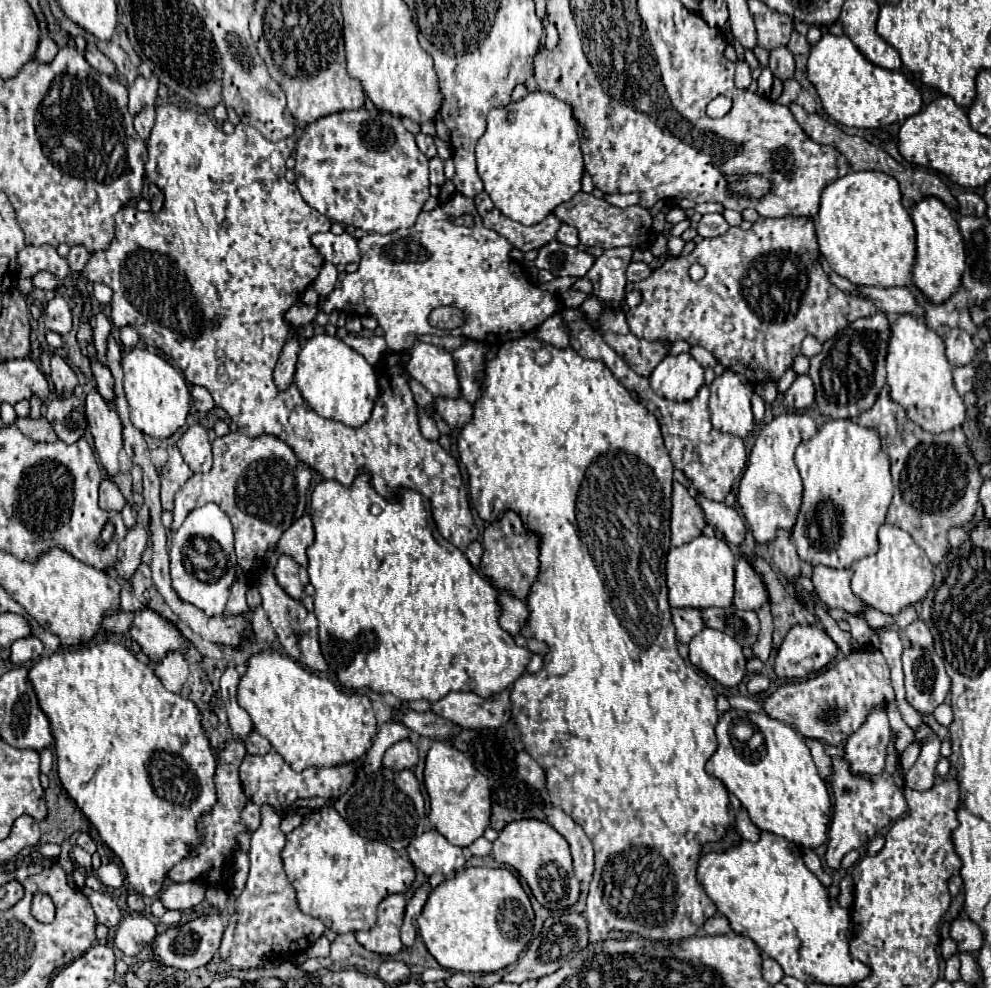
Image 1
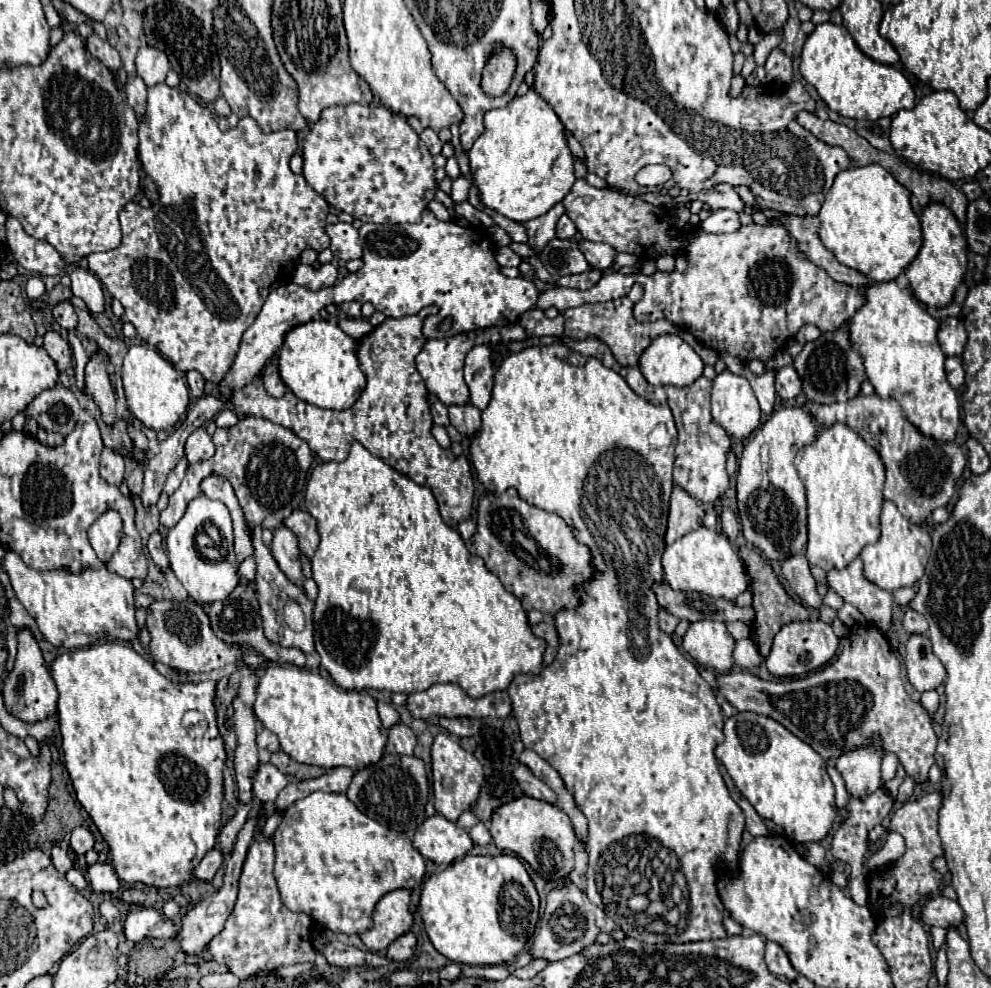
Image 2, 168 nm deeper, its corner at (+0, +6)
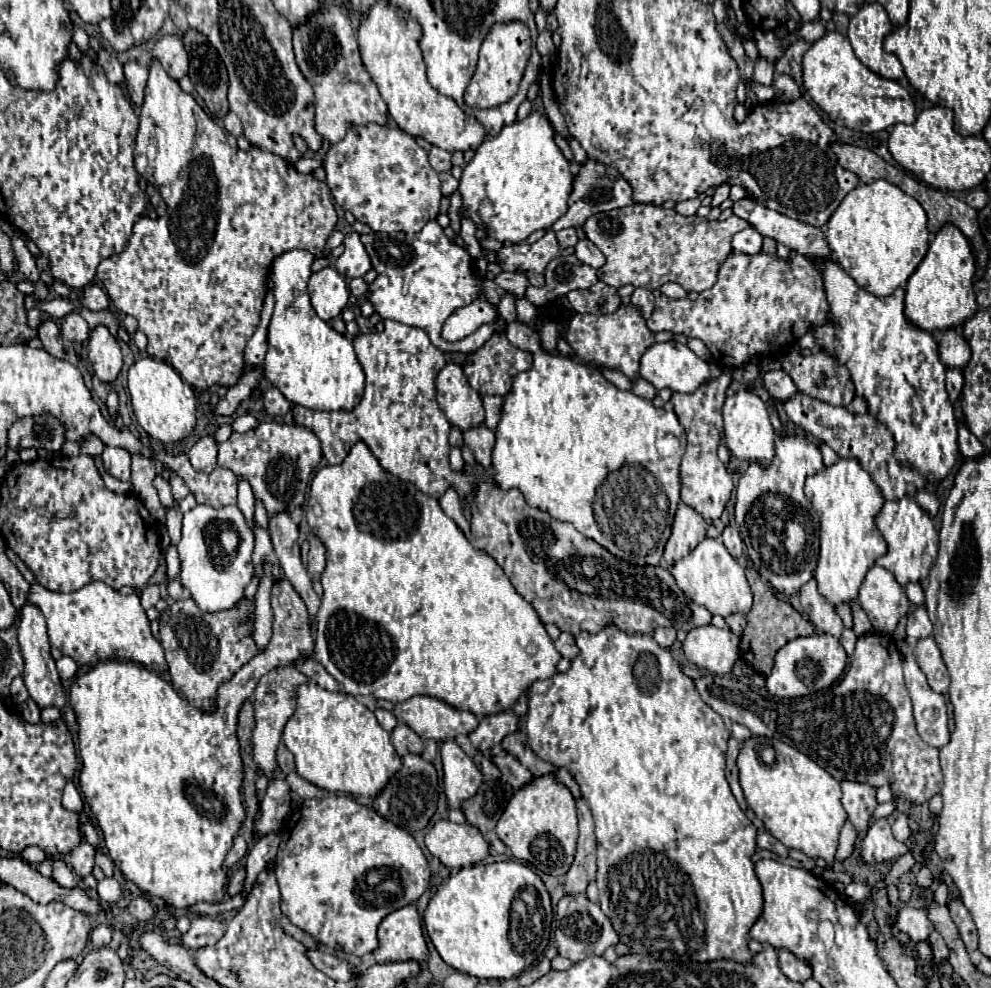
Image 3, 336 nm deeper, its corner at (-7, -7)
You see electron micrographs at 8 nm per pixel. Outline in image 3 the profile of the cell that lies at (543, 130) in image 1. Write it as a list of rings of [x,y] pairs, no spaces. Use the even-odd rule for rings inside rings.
[[[531,112],[525,120],[503,126],[497,136],[487,138],[477,148],[475,158],[463,168],[463,176],[459,180],[459,192],[463,196],[467,216],[477,224],[477,228],[485,228],[489,238],[495,238],[499,242],[523,242],[531,232],[549,228],[565,214],[571,190],[573,174],[569,170],[569,162],[555,144],[555,130],[551,122],[547,116],[537,112]]]

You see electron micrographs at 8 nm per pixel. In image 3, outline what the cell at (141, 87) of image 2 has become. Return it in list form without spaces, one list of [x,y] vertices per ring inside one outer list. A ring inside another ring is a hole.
[[[127,62],[125,64],[125,86],[131,102],[141,108],[145,98],[145,86],[149,78],[149,68],[141,66],[139,62]]]

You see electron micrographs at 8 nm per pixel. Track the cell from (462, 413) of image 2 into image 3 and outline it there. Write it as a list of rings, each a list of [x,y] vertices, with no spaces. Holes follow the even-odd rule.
[[[481,424],[481,426],[465,430],[463,438],[465,438],[465,444],[471,448],[475,460],[487,468],[491,464],[491,450],[495,446],[493,430],[489,430],[485,424]]]

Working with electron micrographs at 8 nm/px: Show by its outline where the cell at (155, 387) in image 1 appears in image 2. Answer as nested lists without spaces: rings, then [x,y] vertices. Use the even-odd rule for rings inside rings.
[[[148,345],[130,347],[122,365],[122,383],[124,383],[124,393],[126,393],[130,413],[138,421],[142,421],[148,429],[154,431],[172,429],[188,409],[190,395],[188,395],[188,383],[184,375],[180,373],[178,379],[178,371],[174,369],[174,365]]]

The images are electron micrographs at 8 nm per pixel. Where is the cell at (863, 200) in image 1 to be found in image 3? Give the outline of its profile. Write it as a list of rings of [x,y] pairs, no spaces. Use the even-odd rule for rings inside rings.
[[[887,180],[853,188],[829,218],[825,238],[839,266],[875,296],[889,296],[905,284],[929,248],[925,210]]]

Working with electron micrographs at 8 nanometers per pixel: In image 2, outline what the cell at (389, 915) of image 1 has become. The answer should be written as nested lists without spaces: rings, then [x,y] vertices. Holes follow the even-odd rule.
[[[396,889],[384,895],[376,903],[372,919],[374,919],[372,929],[362,933],[360,939],[370,951],[382,953],[394,939],[408,933],[414,923],[414,917],[410,913],[410,891]]]

